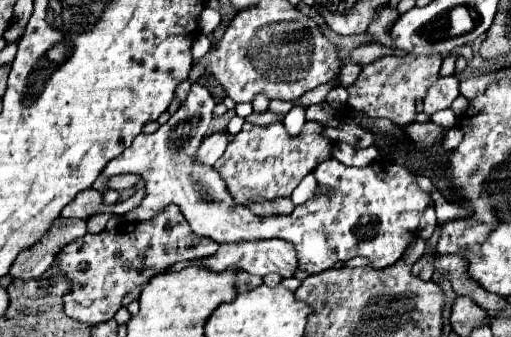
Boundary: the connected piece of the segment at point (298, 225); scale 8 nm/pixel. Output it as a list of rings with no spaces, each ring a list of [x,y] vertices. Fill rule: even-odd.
[[[193,84],[185,102],[179,106],[177,112],[171,114],[171,118],[163,126],[159,126],[159,130],[155,130],[151,134],[145,134],[145,132],[137,134],[137,138],[133,138],[133,146],[125,148],[123,154],[113,158],[113,162],[109,162],[109,166],[105,166],[105,172],[101,172],[103,178],[111,178],[113,174],[129,174],[131,172],[131,174],[141,174],[145,180],[146,196],[135,210],[126,214],[130,221],[148,221],[149,218],[153,218],[153,214],[157,214],[159,210],[163,210],[167,204],[173,202],[181,208],[183,216],[187,218],[187,222],[195,234],[211,238],[219,244],[243,242],[243,240],[265,240],[265,238],[281,238],[281,240],[291,242],[295,246],[295,252],[299,258],[299,270],[305,270],[307,274],[321,274],[321,272],[333,268],[335,262],[347,262],[355,256],[371,258],[371,266],[375,266],[375,268],[391,266],[403,256],[405,248],[419,236],[419,220],[421,220],[425,208],[429,206],[429,194],[423,192],[415,184],[415,176],[405,166],[399,166],[395,162],[375,162],[371,166],[357,168],[357,166],[345,166],[343,162],[329,158],[329,160],[317,164],[317,168],[313,170],[317,184],[325,186],[325,192],[317,192],[307,202],[295,206],[295,210],[287,216],[261,218],[261,216],[255,216],[247,206],[235,206],[221,176],[211,166],[201,166],[201,164],[195,164],[195,160],[193,160],[201,140],[207,134],[213,108],[215,108],[215,100],[211,98],[209,90],[201,84]]]

